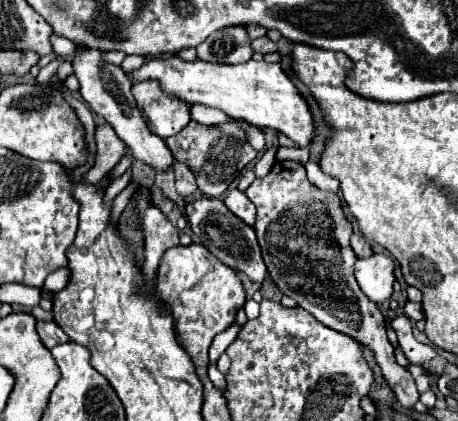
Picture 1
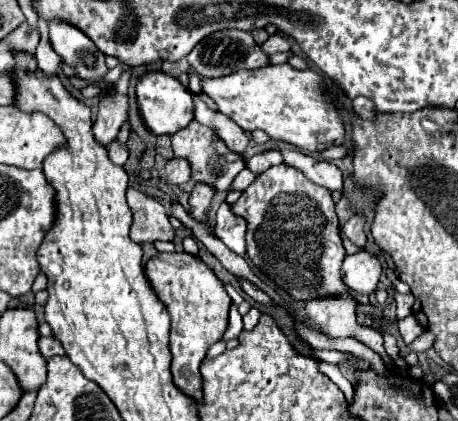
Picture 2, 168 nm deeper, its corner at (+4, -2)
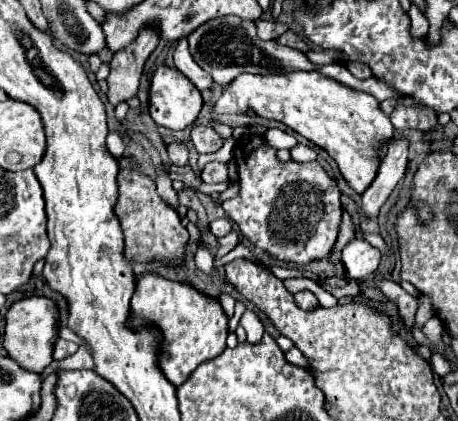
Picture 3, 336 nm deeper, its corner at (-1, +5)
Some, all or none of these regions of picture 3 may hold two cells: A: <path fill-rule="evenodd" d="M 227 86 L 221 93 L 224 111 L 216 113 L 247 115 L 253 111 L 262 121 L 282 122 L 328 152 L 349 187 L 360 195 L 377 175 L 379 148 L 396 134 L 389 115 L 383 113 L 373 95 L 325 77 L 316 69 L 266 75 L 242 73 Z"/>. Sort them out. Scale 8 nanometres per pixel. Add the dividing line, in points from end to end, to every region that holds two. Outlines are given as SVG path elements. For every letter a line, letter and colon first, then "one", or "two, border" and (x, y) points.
A: one

